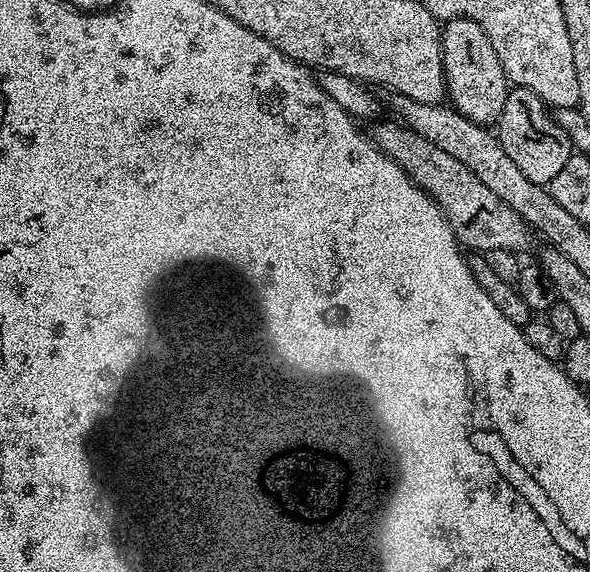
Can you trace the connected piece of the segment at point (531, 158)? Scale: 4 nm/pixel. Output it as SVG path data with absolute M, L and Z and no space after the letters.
M509 88L506 107L502 107L498 122L498 136L506 155L514 159L518 171L522 171L526 179L545 187L550 183L550 179L554 179L554 175L558 175L558 170L574 152L572 140L568 138L566 131L557 123L541 97L534 95L534 91L529 89Z

